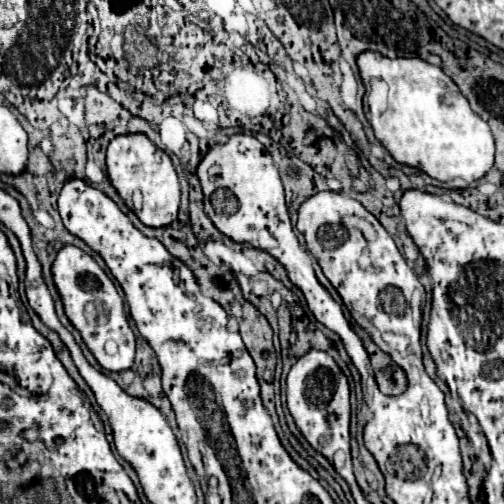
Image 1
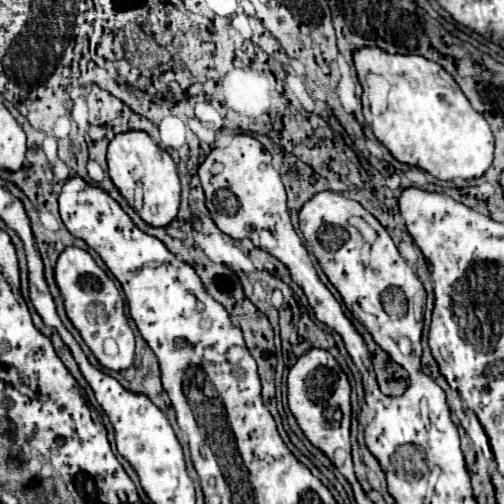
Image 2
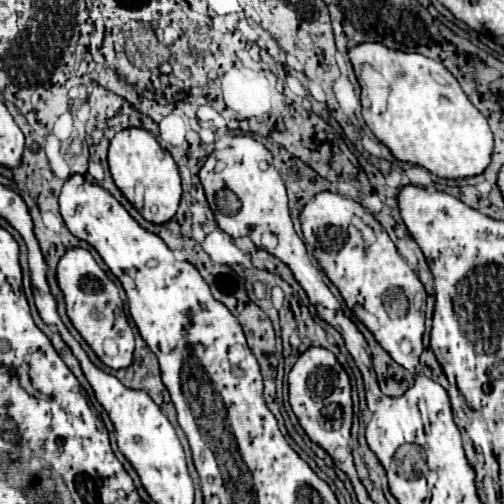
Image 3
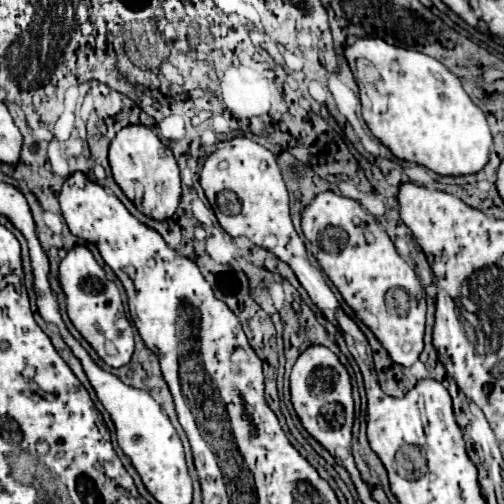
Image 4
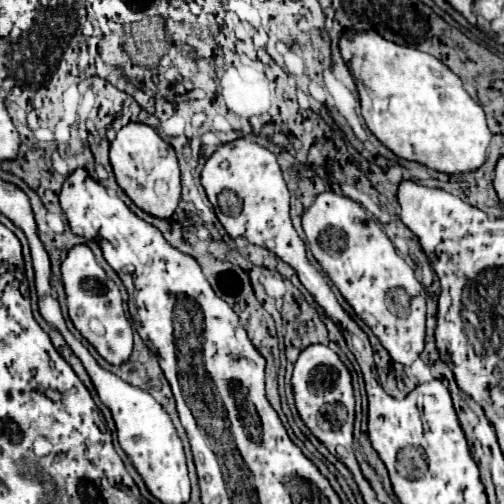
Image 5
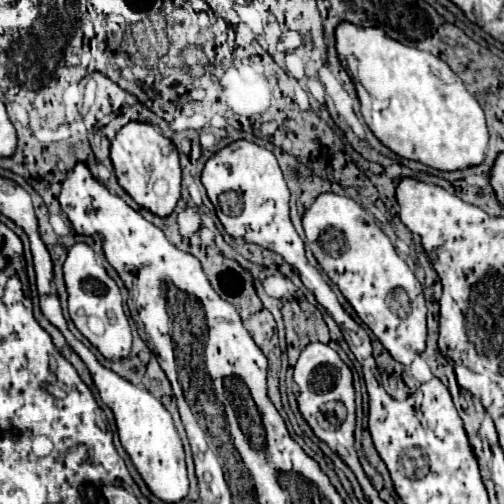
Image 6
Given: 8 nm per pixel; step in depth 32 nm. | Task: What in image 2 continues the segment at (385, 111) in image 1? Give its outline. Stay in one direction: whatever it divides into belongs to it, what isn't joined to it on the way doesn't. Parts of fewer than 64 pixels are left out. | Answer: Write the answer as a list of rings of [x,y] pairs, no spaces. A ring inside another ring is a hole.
[[[362,48],[360,52],[354,52],[354,64],[358,70],[358,80],[364,88],[364,118],[370,124],[374,136],[390,150],[398,162],[416,166],[438,180],[474,180],[492,166],[494,136],[488,122],[470,106],[454,78],[446,74],[440,64],[424,60],[422,56],[390,56],[378,48]],[[368,64],[374,64],[370,72]]]

